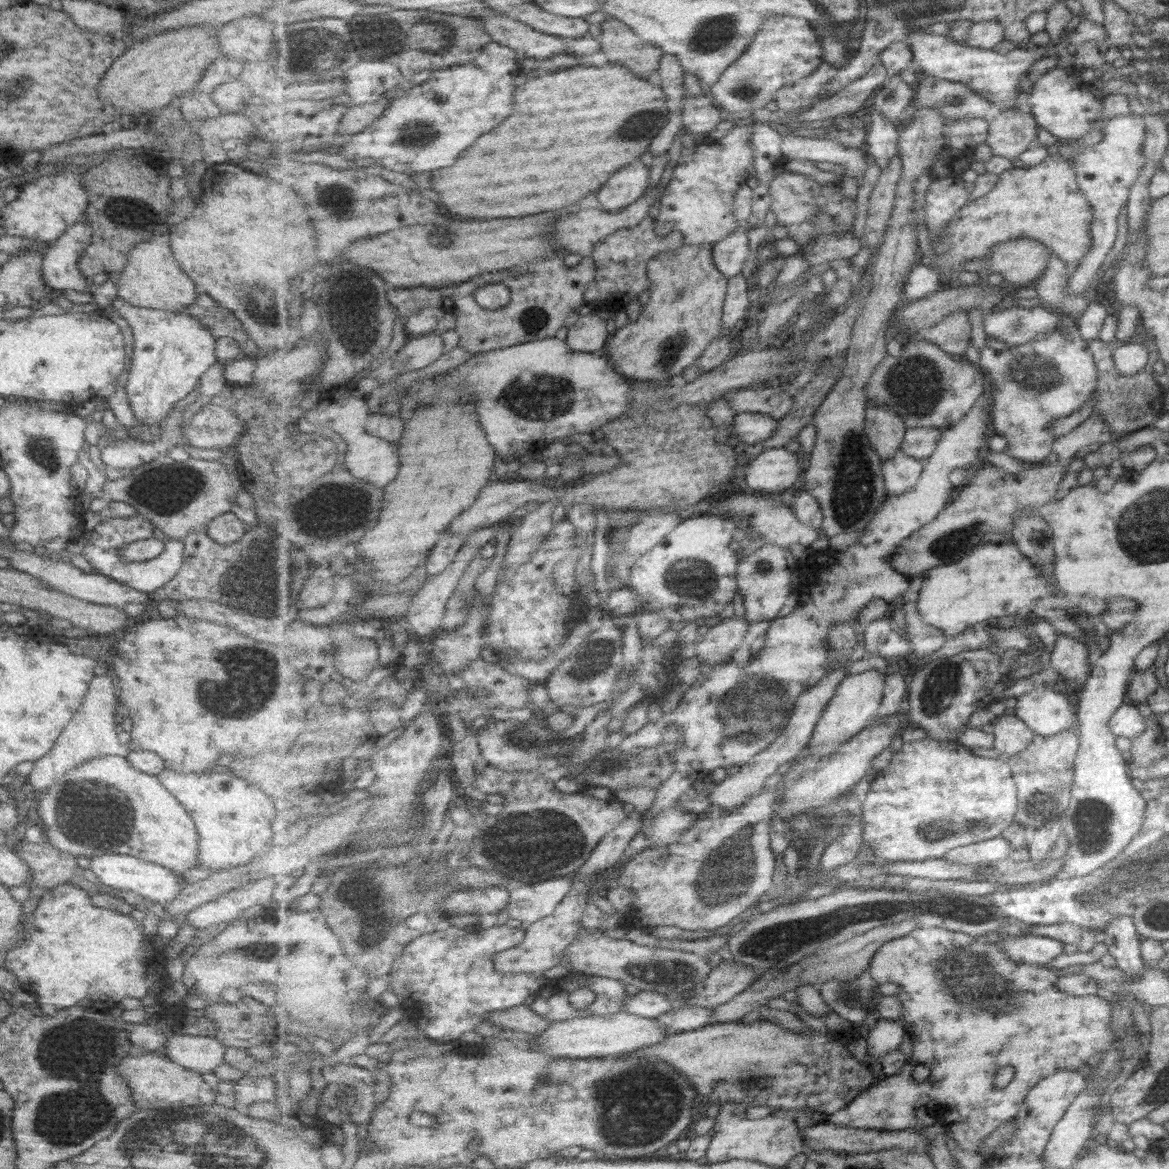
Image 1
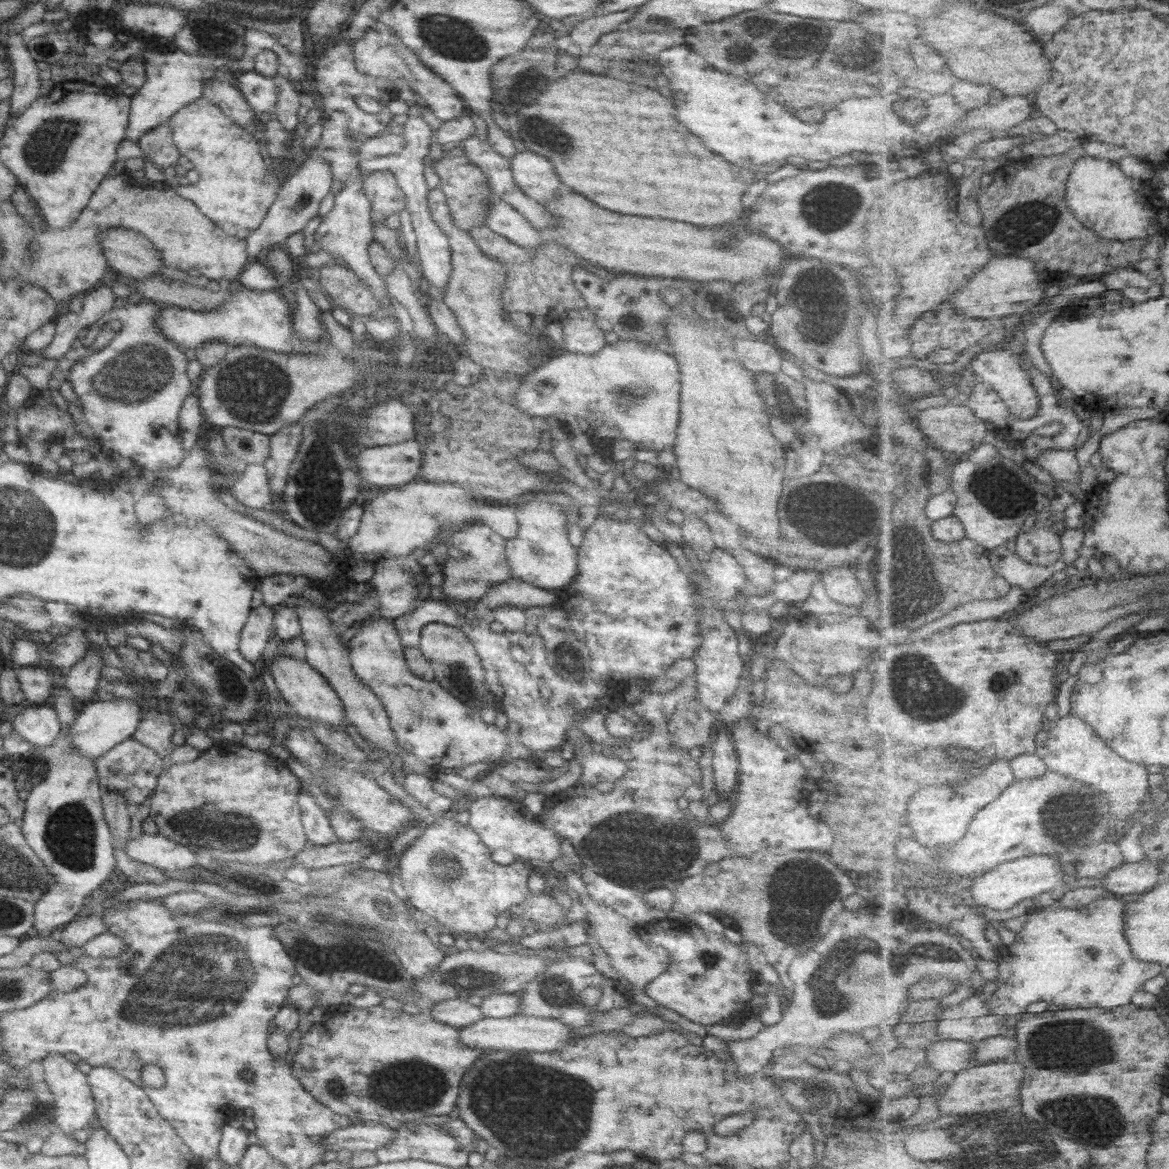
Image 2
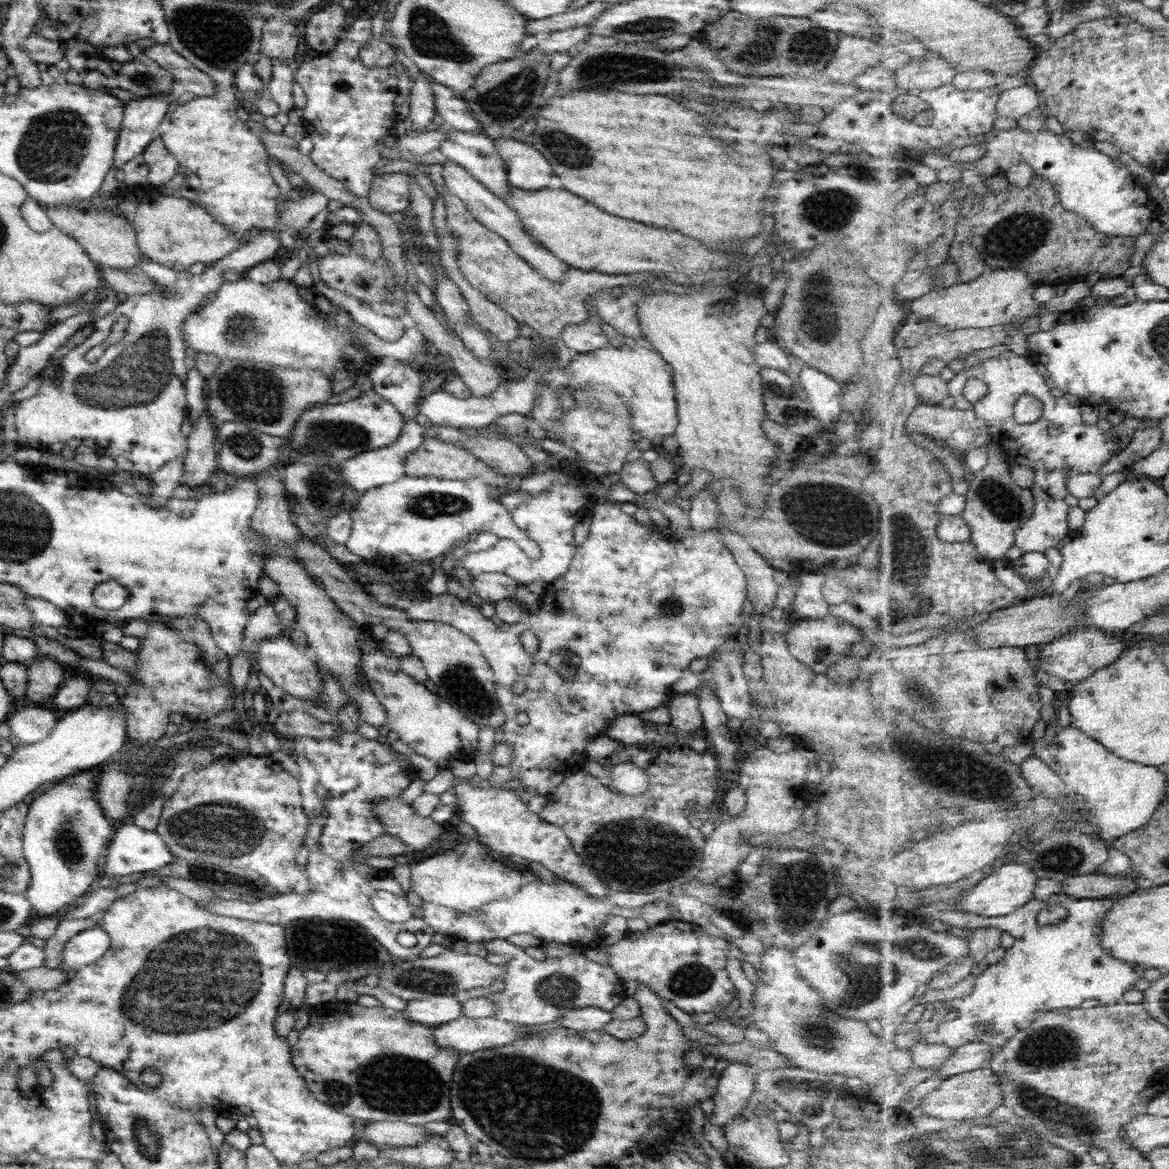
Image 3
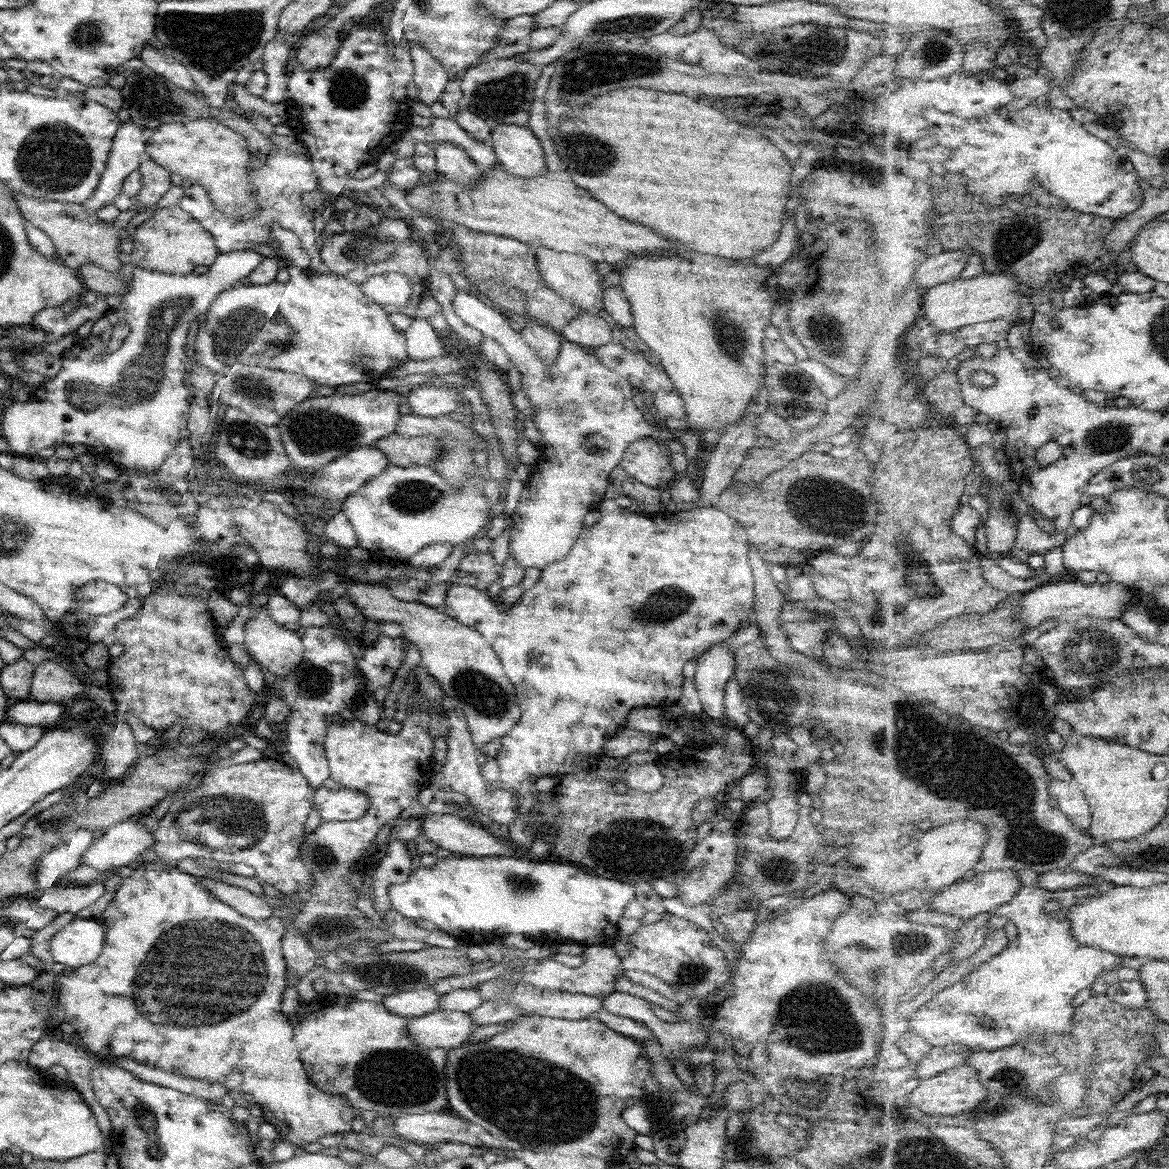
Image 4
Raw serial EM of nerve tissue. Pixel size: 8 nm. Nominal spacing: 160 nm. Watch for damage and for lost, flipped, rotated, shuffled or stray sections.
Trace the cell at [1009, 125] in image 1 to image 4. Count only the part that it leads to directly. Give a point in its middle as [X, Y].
[155, 181]

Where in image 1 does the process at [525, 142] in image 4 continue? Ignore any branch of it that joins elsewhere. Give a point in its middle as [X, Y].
[630, 183]

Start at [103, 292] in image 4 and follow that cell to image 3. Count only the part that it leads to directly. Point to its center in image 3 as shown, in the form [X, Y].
[132, 282]

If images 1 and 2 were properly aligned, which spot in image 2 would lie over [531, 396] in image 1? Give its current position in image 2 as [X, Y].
[637, 396]

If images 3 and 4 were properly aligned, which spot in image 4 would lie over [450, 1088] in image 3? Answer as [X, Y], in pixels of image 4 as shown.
[453, 1080]

